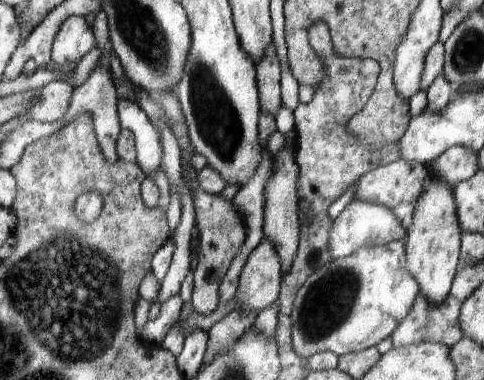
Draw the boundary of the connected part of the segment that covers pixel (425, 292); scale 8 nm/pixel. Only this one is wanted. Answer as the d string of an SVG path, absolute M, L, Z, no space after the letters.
M436 177L435 182L422 194L417 208L414 210L412 224L408 227L409 238L406 238L405 260L409 274L420 288L420 294L432 305L439 306L445 302L455 282L456 272L459 272L458 256L460 251L459 220L456 220L456 200L448 184Z

